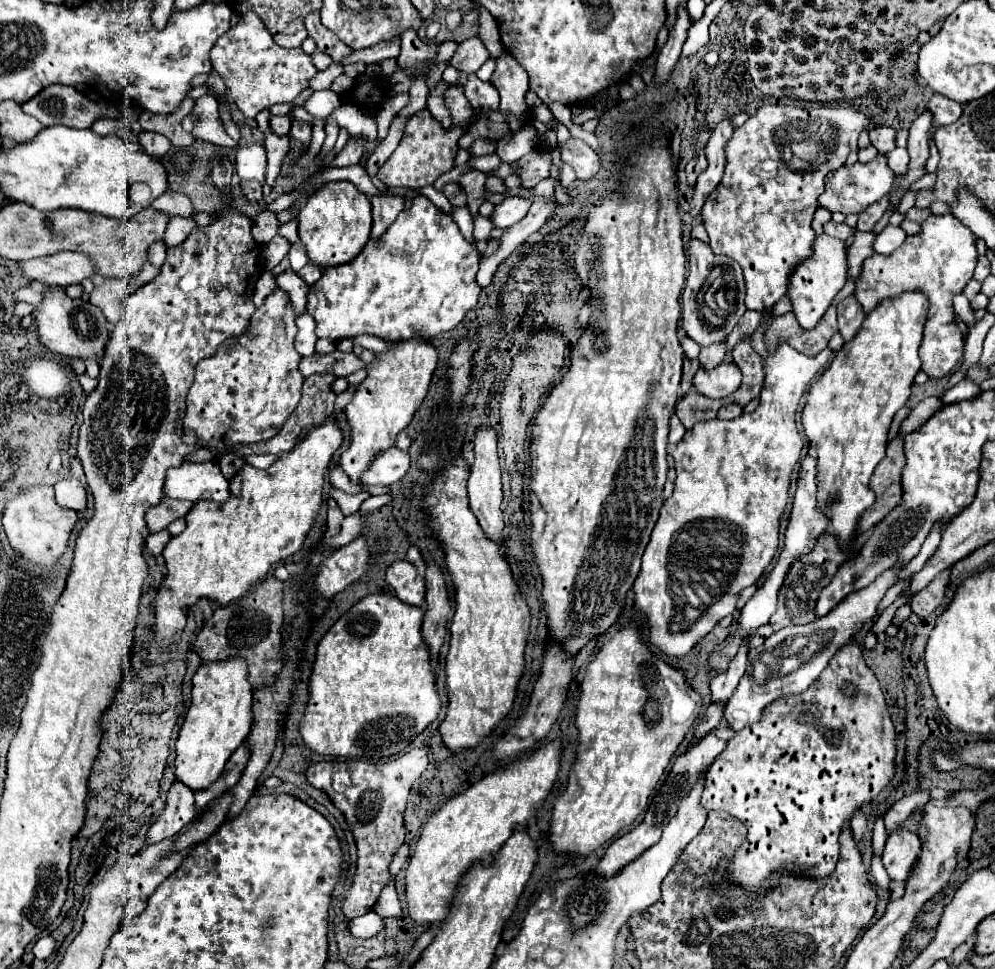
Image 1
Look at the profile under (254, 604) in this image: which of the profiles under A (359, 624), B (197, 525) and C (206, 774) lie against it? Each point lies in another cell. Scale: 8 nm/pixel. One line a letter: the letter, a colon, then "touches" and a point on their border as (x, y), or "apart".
A: apart
B: touches (243, 594)
C: touches (233, 658)

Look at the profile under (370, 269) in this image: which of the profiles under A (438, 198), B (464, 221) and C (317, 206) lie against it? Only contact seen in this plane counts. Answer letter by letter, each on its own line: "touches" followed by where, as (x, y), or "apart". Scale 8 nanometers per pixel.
A: touches (434, 204)
B: touches (460, 230)
C: touches (349, 260)

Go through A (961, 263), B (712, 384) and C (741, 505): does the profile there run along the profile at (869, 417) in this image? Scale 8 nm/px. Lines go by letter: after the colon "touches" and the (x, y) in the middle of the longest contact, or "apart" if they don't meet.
A: touches (925, 320)
B: apart
C: touches (822, 371)

